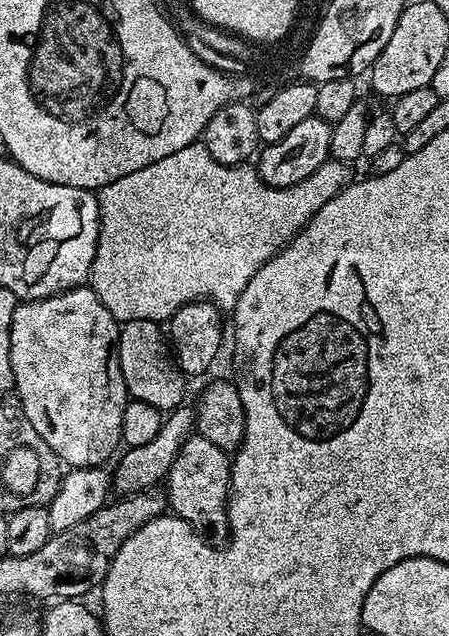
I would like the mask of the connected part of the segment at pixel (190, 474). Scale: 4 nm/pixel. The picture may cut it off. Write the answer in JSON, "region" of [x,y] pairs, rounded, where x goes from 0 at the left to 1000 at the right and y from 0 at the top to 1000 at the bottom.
{"region":[[[430,684],[394,709],[385,734],[367,752],[367,774],[379,805],[434,830],[445,844],[470,854],[508,849],[506,785],[514,778],[517,720],[483,697]]]}

